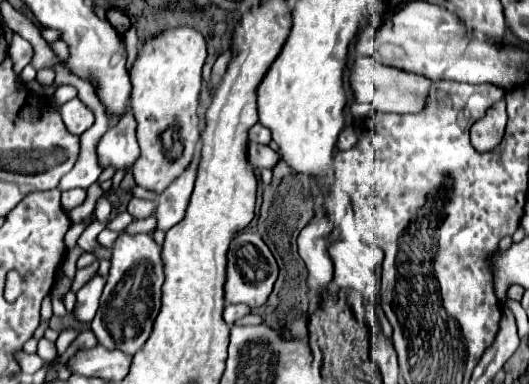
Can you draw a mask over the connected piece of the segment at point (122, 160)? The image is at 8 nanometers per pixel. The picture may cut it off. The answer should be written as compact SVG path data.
M129 109L125 117L121 117L121 121L113 129L109 129L97 145L101 167L107 165L113 165L115 169L133 167L133 163L137 161L135 129L137 129L137 121L133 117L133 111Z

